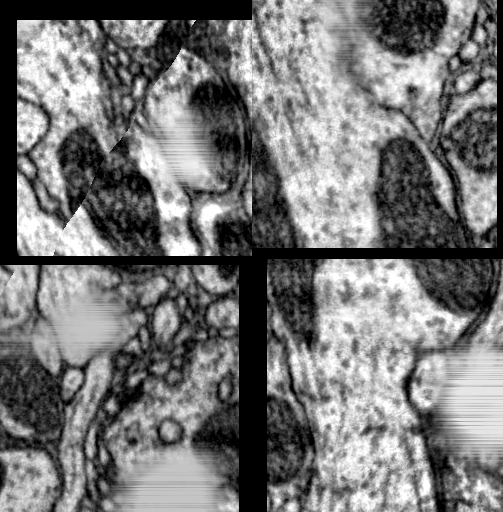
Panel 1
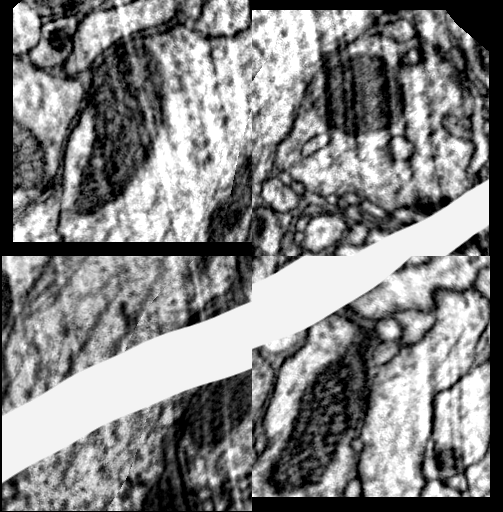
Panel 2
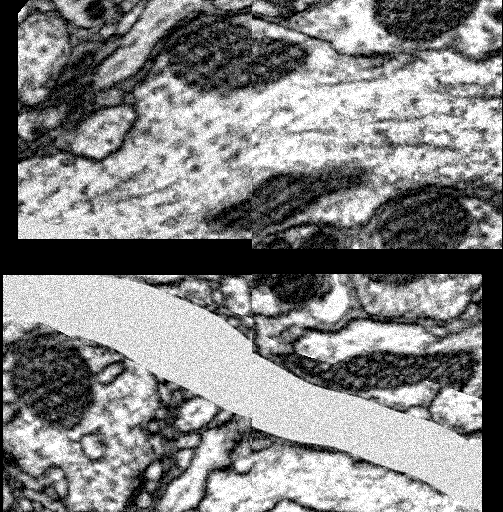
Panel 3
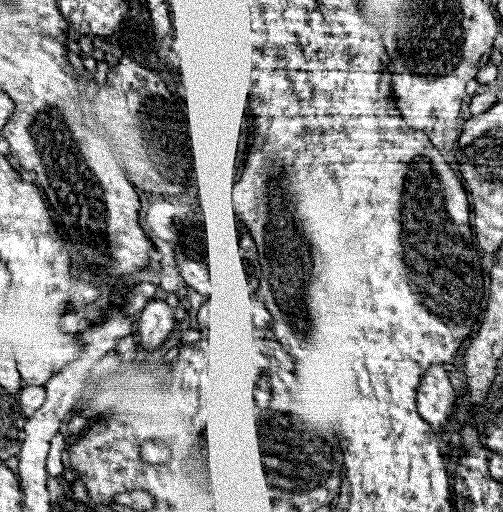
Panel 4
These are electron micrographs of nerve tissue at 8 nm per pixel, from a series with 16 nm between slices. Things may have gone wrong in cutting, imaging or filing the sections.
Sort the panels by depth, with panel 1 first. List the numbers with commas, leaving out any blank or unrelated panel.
1, 4, 3, 2

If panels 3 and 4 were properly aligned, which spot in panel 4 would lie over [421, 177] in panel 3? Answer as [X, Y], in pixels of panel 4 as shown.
[264, 120]

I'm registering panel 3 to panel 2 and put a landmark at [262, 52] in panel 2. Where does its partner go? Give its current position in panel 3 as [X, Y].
[87, 202]

